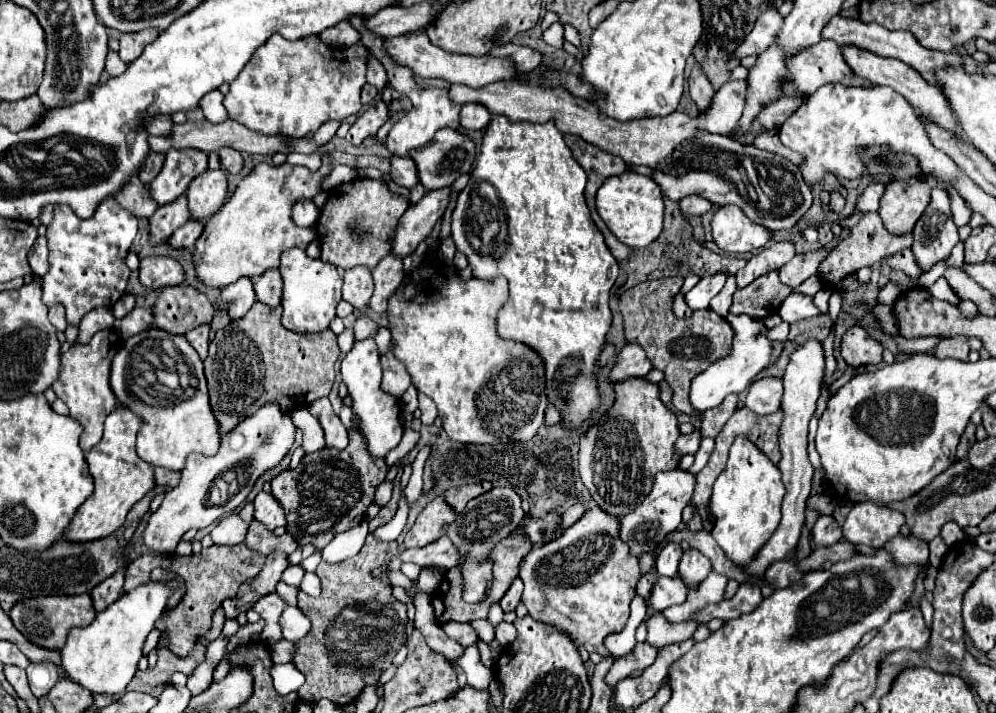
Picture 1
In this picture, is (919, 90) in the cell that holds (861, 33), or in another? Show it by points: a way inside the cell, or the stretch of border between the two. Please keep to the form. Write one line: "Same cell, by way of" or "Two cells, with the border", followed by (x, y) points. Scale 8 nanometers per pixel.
Two cells, with the border (841, 47), (855, 45), (869, 50), (869, 52), (874, 52), (879, 56), (901, 60), (907, 66), (917, 70), (929, 84), (936, 85)

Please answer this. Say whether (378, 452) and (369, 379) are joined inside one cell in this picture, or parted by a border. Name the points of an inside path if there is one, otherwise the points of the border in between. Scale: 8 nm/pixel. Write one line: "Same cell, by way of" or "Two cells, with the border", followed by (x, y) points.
Same cell, by way of (367, 416)

